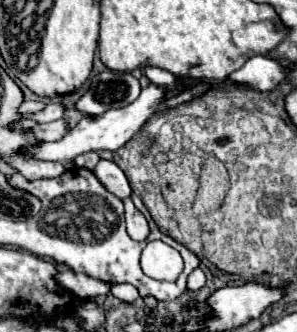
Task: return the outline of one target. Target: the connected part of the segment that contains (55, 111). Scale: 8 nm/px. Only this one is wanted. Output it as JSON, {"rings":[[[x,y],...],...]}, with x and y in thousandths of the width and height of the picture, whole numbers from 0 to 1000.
{"rings":[[[162,307],[155,325],[135,331],[135,337],[67,343],[67,361],[88,361],[88,355],[94,355],[94,361],[114,361],[114,367],[175,367],[175,361],[209,355],[209,343],[215,343],[209,313],[195,313],[195,307]]]}

